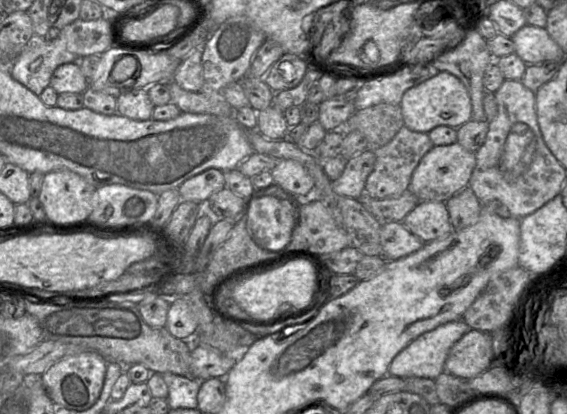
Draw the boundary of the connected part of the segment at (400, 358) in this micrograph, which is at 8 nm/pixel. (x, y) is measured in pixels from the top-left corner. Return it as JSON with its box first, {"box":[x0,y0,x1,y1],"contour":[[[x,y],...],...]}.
{"box":[388,319,468,379],"contour":[[[457,319],[422,334],[394,357],[388,375],[436,379],[445,370],[449,350],[468,329]]]}

